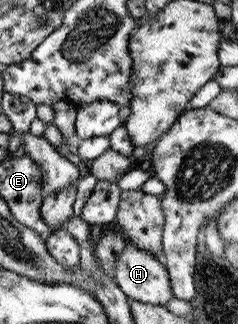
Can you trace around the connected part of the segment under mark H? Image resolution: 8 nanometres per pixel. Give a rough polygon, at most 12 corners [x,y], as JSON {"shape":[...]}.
{"shape":[[131,241],[115,256],[114,282],[128,298],[173,298],[161,261]]}

